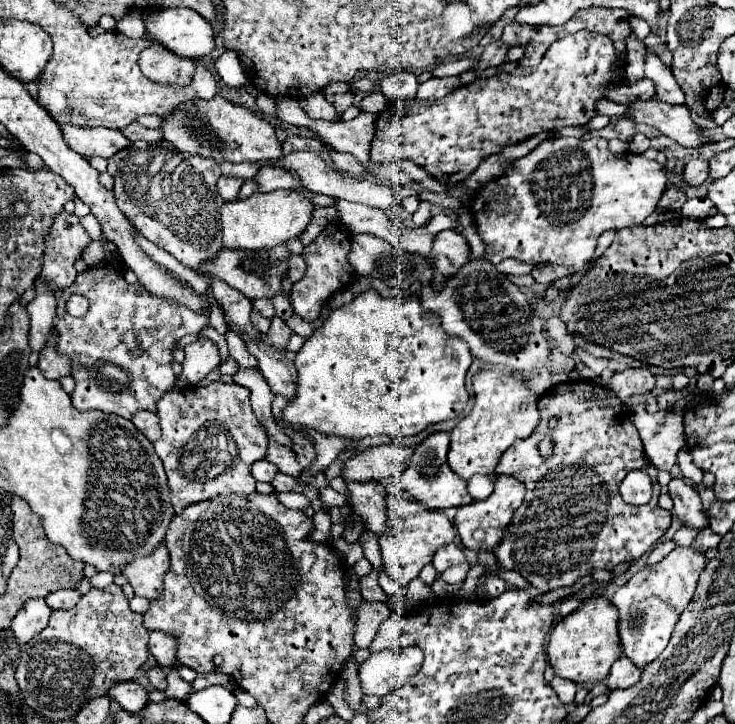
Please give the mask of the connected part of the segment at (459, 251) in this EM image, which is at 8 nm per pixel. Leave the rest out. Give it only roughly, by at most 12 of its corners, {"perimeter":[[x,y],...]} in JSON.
{"perimeter":[[447,229],[435,237],[431,287],[469,261],[471,247],[461,233]]}

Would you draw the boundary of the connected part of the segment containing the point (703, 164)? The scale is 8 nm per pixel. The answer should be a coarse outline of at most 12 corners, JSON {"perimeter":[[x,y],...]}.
{"perimeter":[[707,159],[685,165],[687,185],[697,187],[709,177]]}

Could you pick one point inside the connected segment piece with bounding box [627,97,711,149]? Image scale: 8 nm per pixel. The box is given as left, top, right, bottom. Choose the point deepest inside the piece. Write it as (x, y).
(675, 121)

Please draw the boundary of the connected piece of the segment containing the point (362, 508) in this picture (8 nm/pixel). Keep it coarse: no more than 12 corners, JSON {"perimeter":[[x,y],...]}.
{"perimeter":[[347,481],[349,501],[368,530],[388,529],[385,487]]}

